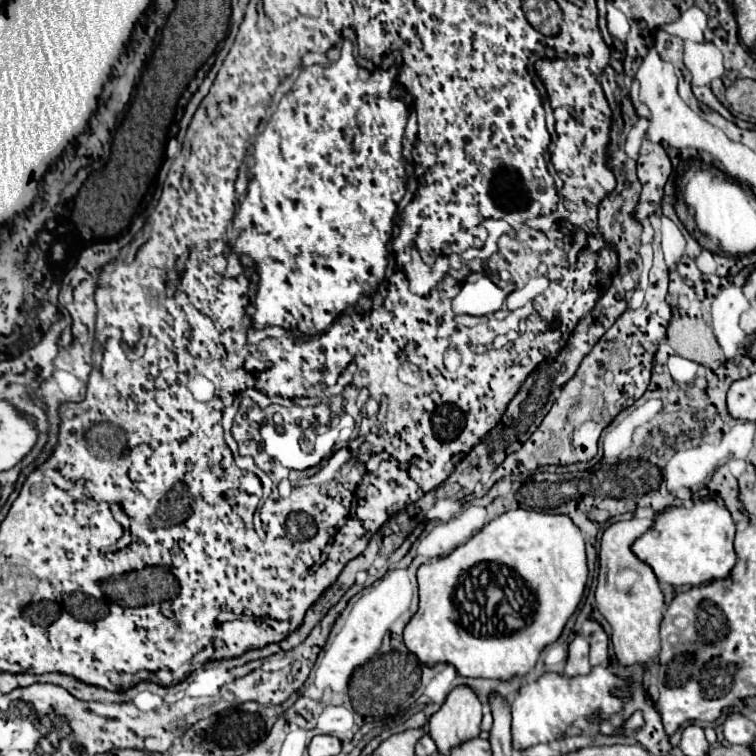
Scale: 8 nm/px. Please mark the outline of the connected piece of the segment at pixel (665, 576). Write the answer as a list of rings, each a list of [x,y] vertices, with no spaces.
[[[701,501],[691,509],[663,509],[653,527],[631,545],[631,551],[653,569],[655,577],[663,585],[701,585],[705,581],[723,579],[733,569],[737,559],[733,551],[733,535],[735,521],[729,511],[715,501]]]

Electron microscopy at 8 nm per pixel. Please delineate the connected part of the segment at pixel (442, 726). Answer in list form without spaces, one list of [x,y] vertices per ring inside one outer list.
[[[459,685],[455,687],[445,703],[441,705],[439,711],[435,711],[429,717],[429,735],[433,737],[433,741],[437,743],[437,749],[445,755],[449,755],[449,749],[455,745],[461,745],[467,739],[473,739],[479,735],[479,725],[481,725],[481,717],[483,717],[483,703],[479,699],[479,695],[475,693],[475,689],[471,685]]]

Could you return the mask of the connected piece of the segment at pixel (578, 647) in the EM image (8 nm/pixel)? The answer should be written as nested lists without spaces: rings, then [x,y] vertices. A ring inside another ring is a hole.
[[[577,635],[569,645],[569,659],[567,659],[567,665],[565,665],[565,675],[577,677],[577,675],[587,675],[589,671],[591,671],[589,643],[587,643],[585,637]]]

